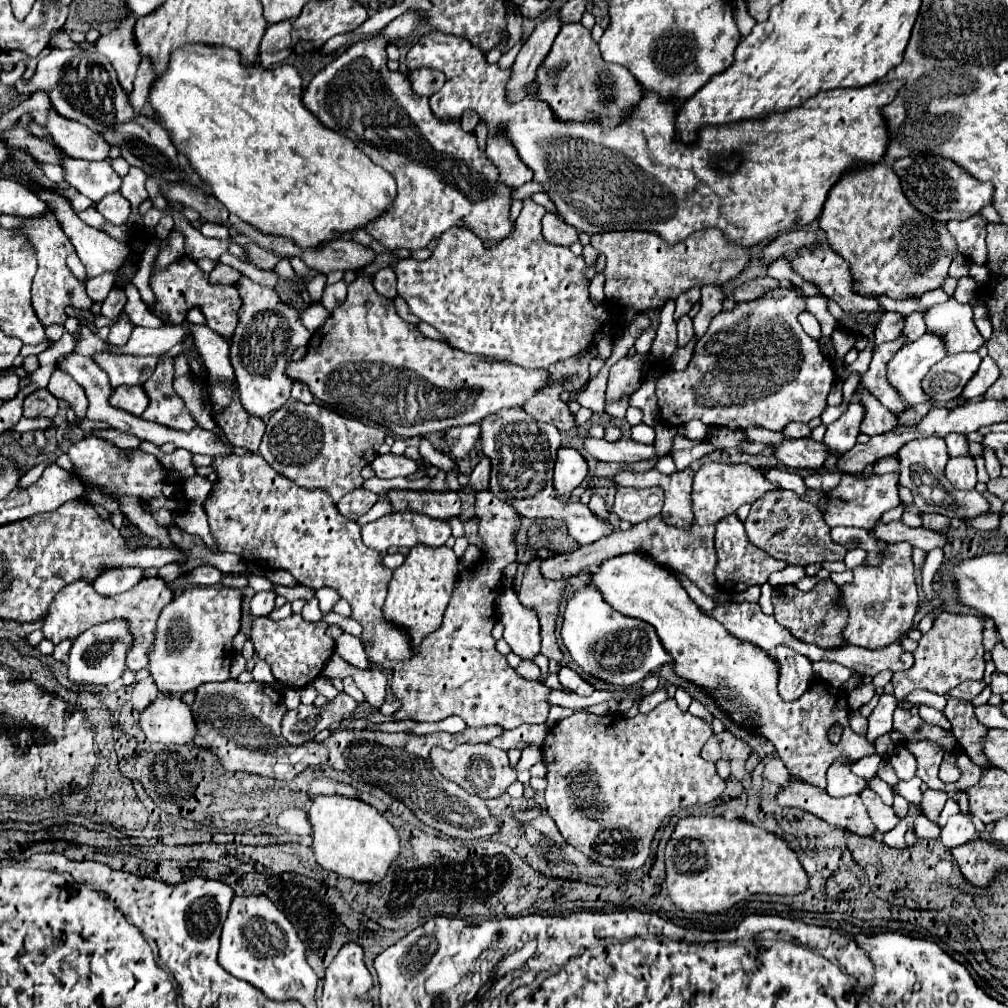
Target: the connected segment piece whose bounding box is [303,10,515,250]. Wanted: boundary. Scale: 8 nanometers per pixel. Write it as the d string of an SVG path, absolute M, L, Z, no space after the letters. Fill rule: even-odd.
M409 10L403 16L395 18L389 26L383 28L381 36L357 42L349 46L339 58L327 64L307 86L303 96L303 104L331 130L337 130L341 136L349 138L357 144L375 164L393 174L397 182L397 198L389 212L371 222L365 230L379 240L383 246L419 250L427 248L431 240L439 240L439 236L457 226L473 230L481 240L503 240L513 232L513 224L509 218L511 212L511 194L513 188L507 188L499 180L499 170L493 162L479 150L477 140L471 132L463 132L459 120L437 120L429 108L429 98L417 96L411 88L407 76L399 72L391 72L387 68L387 52L385 46L393 38L407 36L419 24L419 12Z

